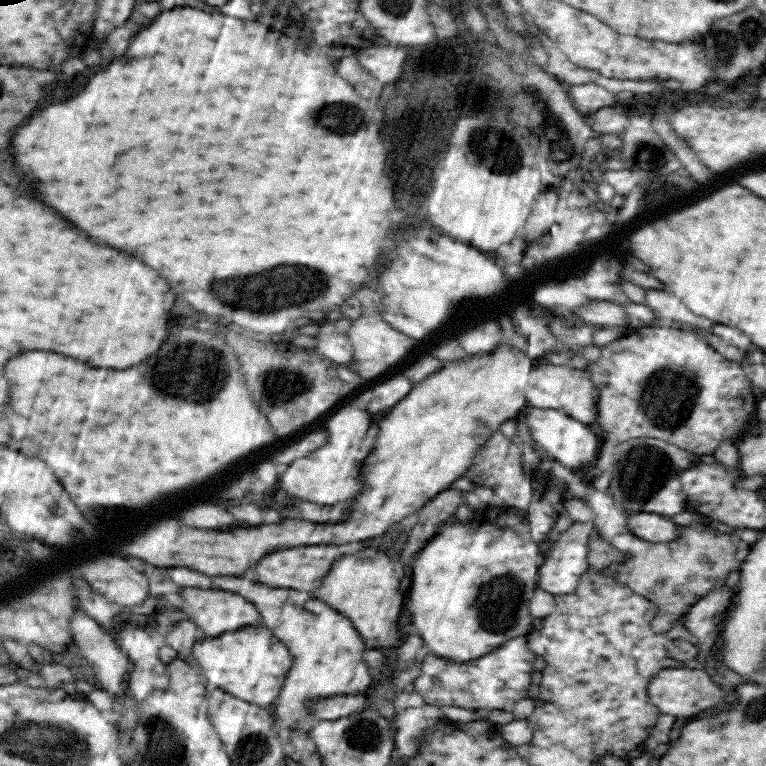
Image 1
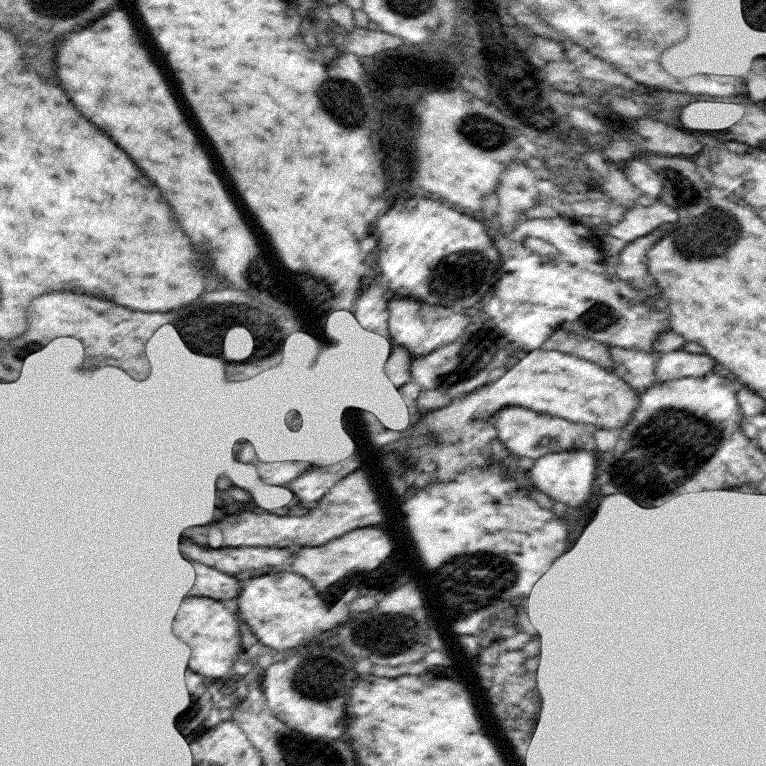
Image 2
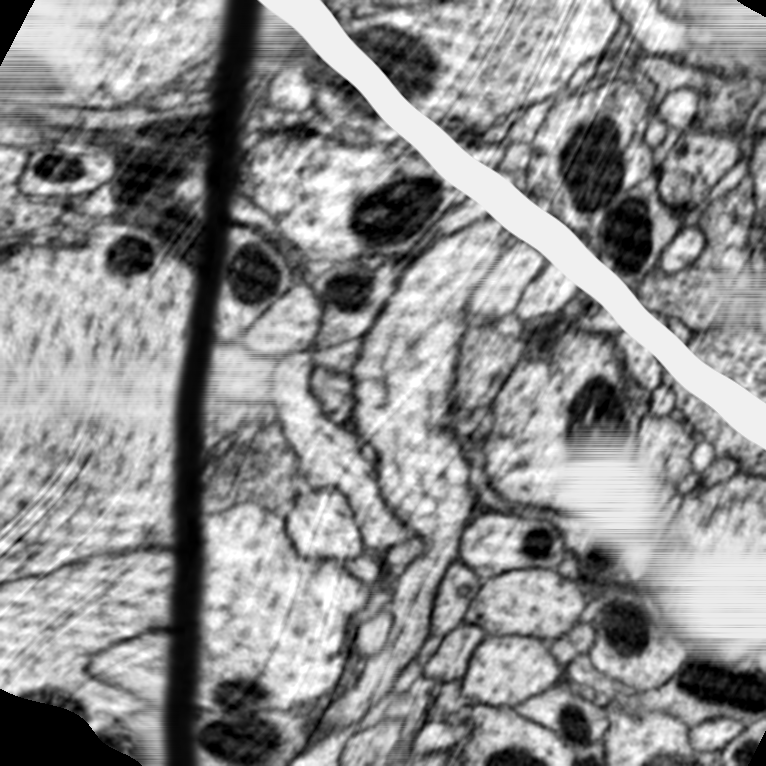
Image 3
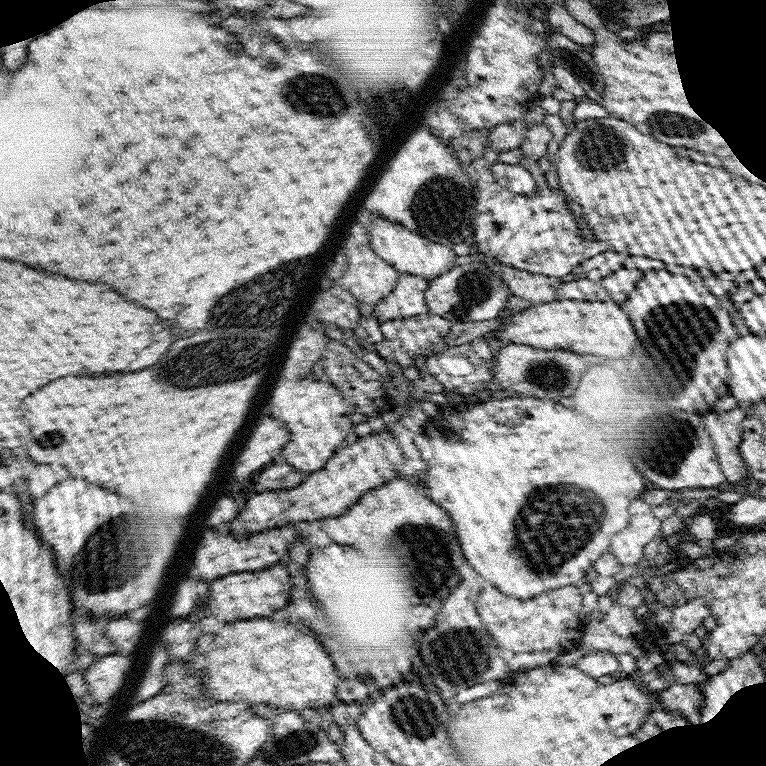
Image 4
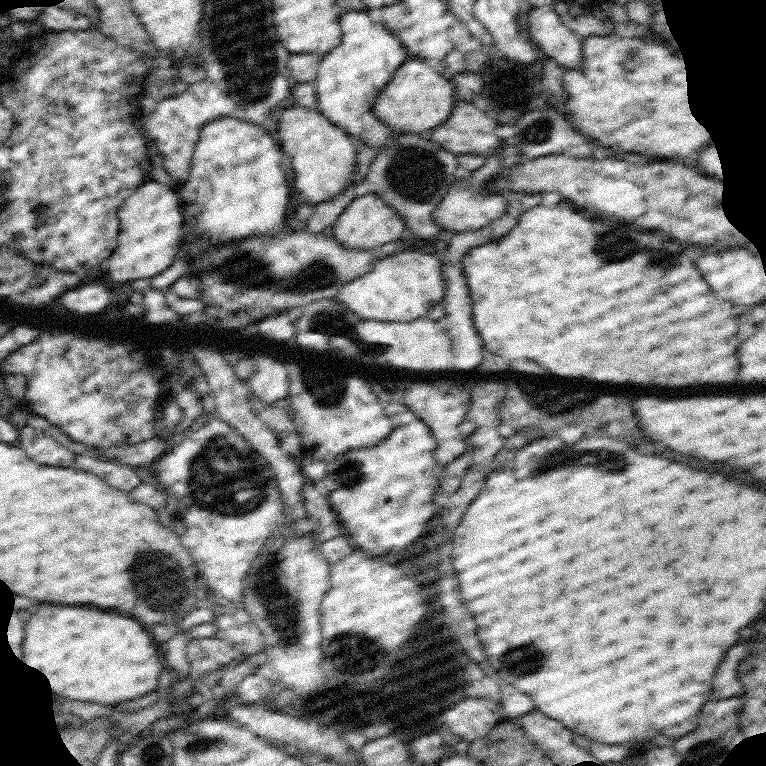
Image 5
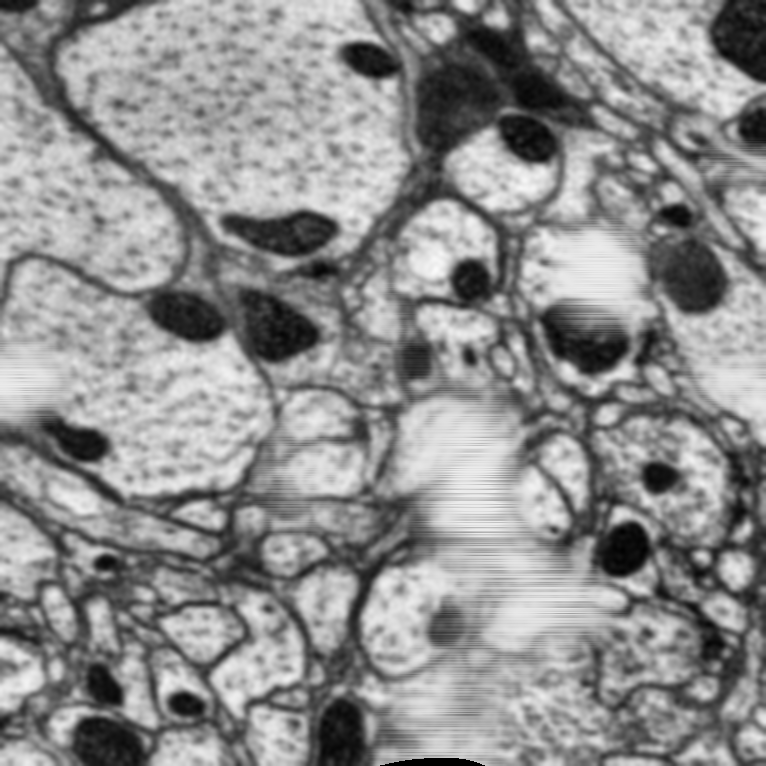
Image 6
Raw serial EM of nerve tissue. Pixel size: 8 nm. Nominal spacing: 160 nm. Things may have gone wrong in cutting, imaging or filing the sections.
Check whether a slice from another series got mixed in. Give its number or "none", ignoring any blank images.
none

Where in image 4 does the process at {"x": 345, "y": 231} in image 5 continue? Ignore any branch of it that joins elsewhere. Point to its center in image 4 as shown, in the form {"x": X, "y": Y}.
{"x": 213, "y": 556}

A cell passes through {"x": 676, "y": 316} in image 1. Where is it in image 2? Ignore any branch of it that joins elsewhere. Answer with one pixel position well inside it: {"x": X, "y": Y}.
{"x": 676, "y": 364}

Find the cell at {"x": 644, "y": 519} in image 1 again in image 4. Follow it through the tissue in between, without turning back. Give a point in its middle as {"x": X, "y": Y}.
{"x": 756, "y": 510}

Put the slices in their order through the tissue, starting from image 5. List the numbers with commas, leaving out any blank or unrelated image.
5, 6, 1, 3, 2, 4

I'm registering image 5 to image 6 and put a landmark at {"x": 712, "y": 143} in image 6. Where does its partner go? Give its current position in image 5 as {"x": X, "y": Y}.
{"x": 189, "y": 736}

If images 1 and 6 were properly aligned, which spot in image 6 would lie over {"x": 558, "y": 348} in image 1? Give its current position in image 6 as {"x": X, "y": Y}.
{"x": 567, "y": 416}

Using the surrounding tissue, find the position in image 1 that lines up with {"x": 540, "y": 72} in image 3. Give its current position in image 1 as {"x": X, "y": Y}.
{"x": 714, "y": 289}

